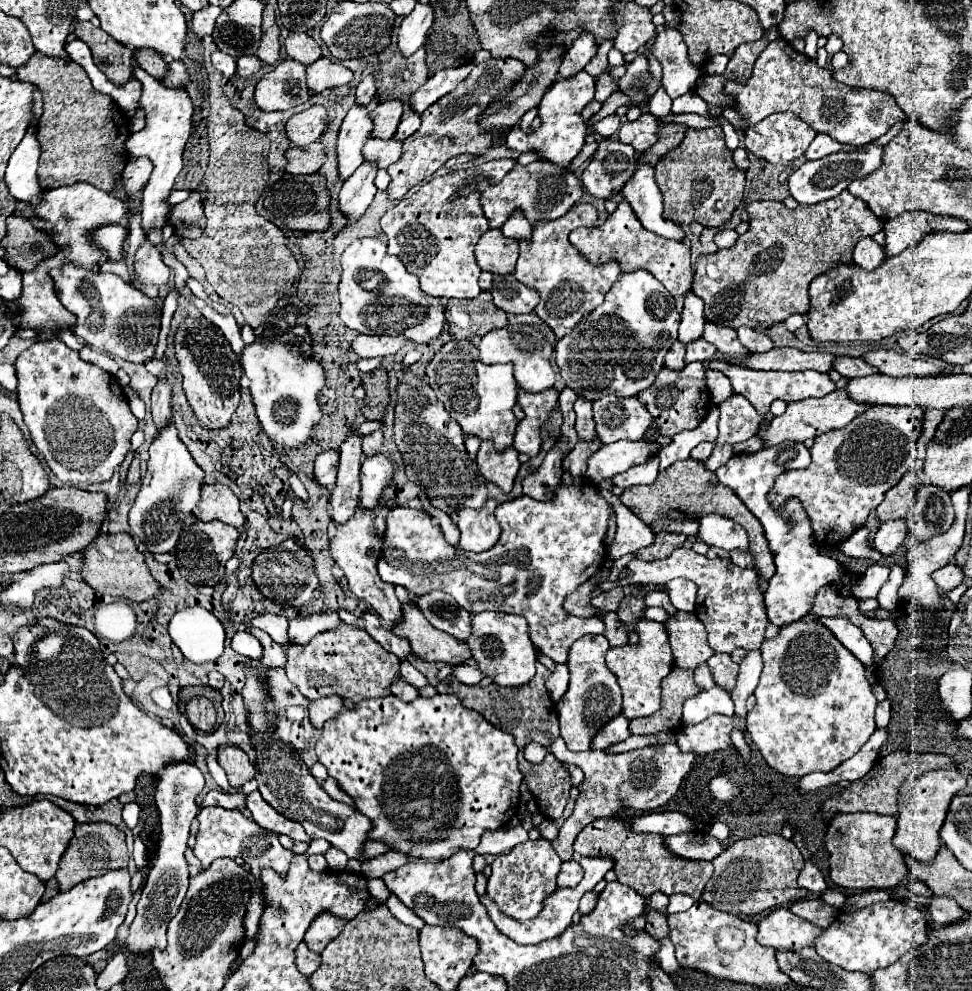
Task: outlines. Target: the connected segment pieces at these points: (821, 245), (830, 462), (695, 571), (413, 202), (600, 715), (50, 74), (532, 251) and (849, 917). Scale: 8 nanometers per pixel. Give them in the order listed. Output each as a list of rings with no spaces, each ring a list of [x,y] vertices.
[[[843,190],[839,196],[819,202],[819,204],[799,204],[795,210],[785,208],[781,202],[751,202],[749,212],[749,230],[741,234],[735,246],[717,250],[715,254],[703,254],[695,266],[693,292],[705,302],[705,318],[729,324],[731,328],[751,326],[751,328],[769,328],[777,322],[783,322],[791,314],[809,312],[809,284],[821,272],[833,268],[839,262],[851,262],[853,248],[861,236],[873,236],[883,228],[883,222],[869,212],[867,204],[861,198],[855,198],[849,190]]]
[[[869,406],[845,428],[819,434],[811,446],[809,468],[781,474],[769,496],[771,504],[781,506],[789,496],[797,496],[813,522],[817,544],[839,546],[867,522],[871,510],[883,502],[883,494],[915,466],[915,442],[923,432],[923,420],[925,408],[919,406]]]
[[[677,548],[671,556],[653,562],[631,560],[627,568],[631,570],[629,580],[605,581],[600,583],[598,588],[604,590],[604,588],[625,586],[625,584],[667,584],[667,578],[689,578],[699,588],[695,612],[699,620],[705,624],[709,634],[709,644],[713,646],[715,652],[731,654],[735,648],[755,650],[761,646],[763,632],[767,626],[767,614],[765,614],[763,594],[759,592],[757,586],[757,572],[739,568],[731,560],[723,560],[723,558],[709,560],[685,548]]]
[[[501,158],[431,178],[413,194],[399,200],[397,206],[393,206],[393,210],[381,218],[381,228],[389,240],[389,254],[399,256],[405,268],[419,276],[421,290],[425,294],[439,298],[479,296],[481,288],[477,280],[481,268],[475,258],[475,244],[481,234],[489,230],[489,220],[481,208],[481,192],[471,192],[467,196],[461,196],[459,192],[469,184],[479,184],[481,180],[489,180],[491,186],[499,184],[501,178],[515,166],[515,158]]]
[[[589,634],[575,640],[569,648],[567,666],[571,672],[571,680],[565,696],[557,702],[557,714],[561,724],[561,736],[571,752],[589,750],[595,734],[609,720],[621,714],[623,694],[617,684],[617,676],[613,676],[613,672],[605,664],[607,650],[609,650],[609,642],[605,636],[589,636]]]
[[[35,52],[21,70],[17,70],[17,78],[25,82],[37,84],[43,94],[43,116],[37,122],[37,140],[41,144],[41,158],[37,168],[37,178],[43,190],[67,186],[73,182],[89,182],[105,192],[113,188],[113,172],[127,162],[127,124],[129,118],[113,104],[113,100],[105,94],[99,94],[87,76],[87,72],[79,64],[65,64],[63,60],[53,60],[41,52]]]
[[[575,204],[569,212],[557,220],[537,220],[533,226],[531,240],[519,240],[521,252],[515,268],[515,278],[523,284],[537,288],[541,302],[535,308],[535,314],[549,324],[551,328],[565,326],[575,328],[587,314],[603,304],[605,292],[619,278],[621,268],[617,260],[605,264],[593,264],[583,252],[579,252],[571,242],[569,234],[577,226],[597,226],[597,210],[591,204]]]
[[[887,900],[871,904],[853,914],[841,914],[815,940],[815,950],[821,958],[825,958],[835,966],[841,966],[843,970],[861,970],[871,974],[877,968],[887,968],[889,964],[897,962],[911,948],[925,944],[929,938],[927,932],[929,922],[919,908],[909,906],[905,902]]]

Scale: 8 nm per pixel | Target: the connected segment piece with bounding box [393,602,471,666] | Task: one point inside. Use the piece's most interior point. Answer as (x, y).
(428, 643)

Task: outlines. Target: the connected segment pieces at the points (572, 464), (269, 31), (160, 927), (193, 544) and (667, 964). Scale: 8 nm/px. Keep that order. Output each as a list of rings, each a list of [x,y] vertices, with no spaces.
[[[599,438],[579,440],[577,446],[563,458],[563,472],[569,472],[573,478],[585,476],[585,472],[587,472],[587,456],[597,450],[597,444],[601,444]]]
[[[267,4],[265,12],[263,12],[263,40],[261,40],[261,48],[257,50],[257,56],[261,62],[277,64],[279,50],[281,50],[279,34],[281,34],[281,30],[275,20],[275,10],[271,4]]]
[[[175,762],[159,772],[159,784],[157,784],[157,794],[155,794],[155,802],[161,814],[159,858],[155,866],[149,870],[141,900],[137,904],[137,916],[129,928],[127,950],[131,954],[145,956],[151,950],[157,950],[157,948],[165,950],[167,946],[167,938],[165,938],[167,924],[177,914],[179,904],[185,898],[187,884],[189,884],[189,872],[187,872],[187,862],[185,862],[183,852],[187,848],[191,822],[199,812],[195,798],[197,794],[201,794],[203,784],[205,784],[203,774],[193,762]]]
[[[217,520],[215,522],[195,522],[193,526],[185,528],[173,550],[181,576],[195,586],[217,586],[219,582],[223,582],[227,576],[225,562],[235,554],[237,538],[239,538],[239,532],[233,526],[227,526]]]
[[[663,938],[663,944],[661,944],[661,950],[657,952],[657,958],[659,958],[659,966],[667,972],[667,974],[681,974],[683,968],[677,964],[675,960],[675,950],[673,950],[673,944]]]

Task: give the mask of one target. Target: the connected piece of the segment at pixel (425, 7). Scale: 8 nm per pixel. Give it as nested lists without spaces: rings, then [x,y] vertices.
[[[417,2],[415,10],[409,16],[405,16],[399,26],[399,50],[405,56],[411,56],[419,46],[423,46],[431,24],[433,24],[431,4]]]

